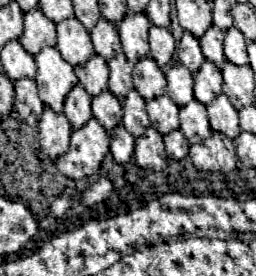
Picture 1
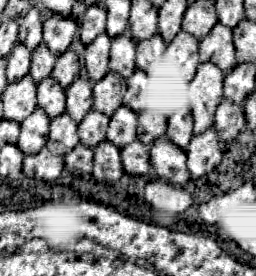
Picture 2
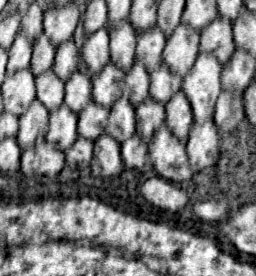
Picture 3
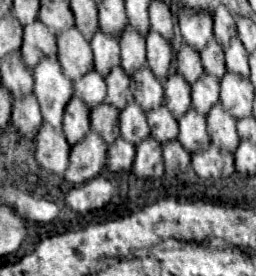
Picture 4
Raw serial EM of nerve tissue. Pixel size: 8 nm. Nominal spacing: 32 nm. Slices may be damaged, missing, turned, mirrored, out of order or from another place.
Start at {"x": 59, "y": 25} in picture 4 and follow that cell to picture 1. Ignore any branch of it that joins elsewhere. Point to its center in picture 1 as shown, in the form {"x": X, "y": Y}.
{"x": 56, "y": 3}

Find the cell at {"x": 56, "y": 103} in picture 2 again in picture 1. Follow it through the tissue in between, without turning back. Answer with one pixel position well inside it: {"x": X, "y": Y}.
{"x": 208, "y": 81}

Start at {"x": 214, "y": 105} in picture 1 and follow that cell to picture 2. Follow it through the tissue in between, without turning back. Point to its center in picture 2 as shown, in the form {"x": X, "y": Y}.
{"x": 33, "y": 132}

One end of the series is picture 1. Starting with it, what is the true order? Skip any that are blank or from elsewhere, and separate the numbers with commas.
1, 3, 4, 2

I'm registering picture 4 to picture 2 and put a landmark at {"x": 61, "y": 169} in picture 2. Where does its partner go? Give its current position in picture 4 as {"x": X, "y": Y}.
{"x": 194, "y": 169}

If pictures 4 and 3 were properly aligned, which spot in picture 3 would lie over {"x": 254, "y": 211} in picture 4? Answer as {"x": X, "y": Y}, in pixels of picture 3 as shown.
{"x": 1, "y": 211}

